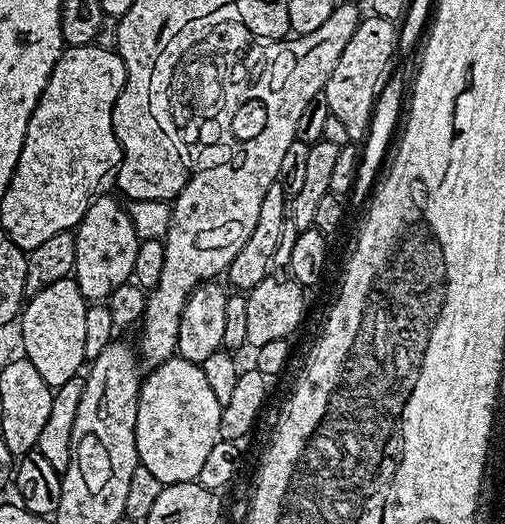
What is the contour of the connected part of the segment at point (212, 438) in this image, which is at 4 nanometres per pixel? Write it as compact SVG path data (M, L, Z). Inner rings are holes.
M173 358L163 360L151 369L152 373L143 377L138 402L138 418L136 419L136 449L140 459L140 467L150 470L158 482L181 484L187 480L195 481L199 477L202 465L205 464L210 450L214 450L216 441L220 439L220 409L218 398L214 398L214 390L206 383L206 373L198 364L188 360Z

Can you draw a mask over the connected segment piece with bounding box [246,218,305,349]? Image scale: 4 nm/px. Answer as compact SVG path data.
M290 218L284 221L282 230L282 242L278 242L276 251L275 267L279 270L273 271L258 286L254 286L252 291L247 293L246 302L246 338L248 344L253 349L266 346L266 342L278 342L288 340L291 332L304 320L304 292L305 289L287 271L290 262L290 250L294 250L296 241L296 224Z

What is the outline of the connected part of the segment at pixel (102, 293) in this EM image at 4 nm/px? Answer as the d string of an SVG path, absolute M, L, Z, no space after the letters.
M97 195L74 229L74 279L78 290L89 302L107 301L114 294L114 290L118 290L118 286L133 279L135 258L141 244L127 207L120 205L121 201L113 196Z

